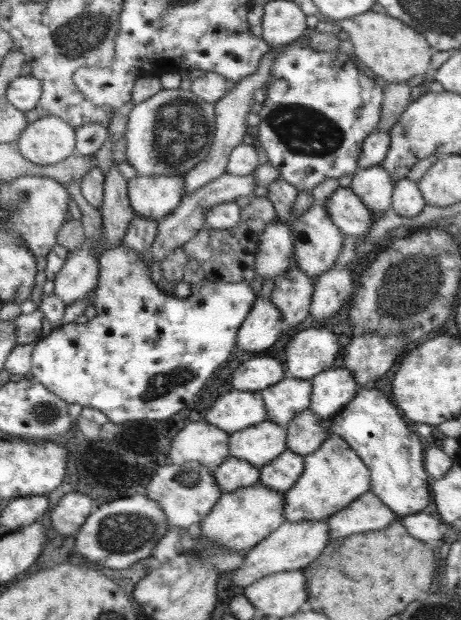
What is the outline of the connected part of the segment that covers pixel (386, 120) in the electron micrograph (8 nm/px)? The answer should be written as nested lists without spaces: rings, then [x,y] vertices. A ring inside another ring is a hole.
[[[387,82],[383,88],[384,101],[382,101],[381,117],[377,129],[389,132],[395,123],[398,123],[408,105],[410,105],[411,87],[408,83]]]

